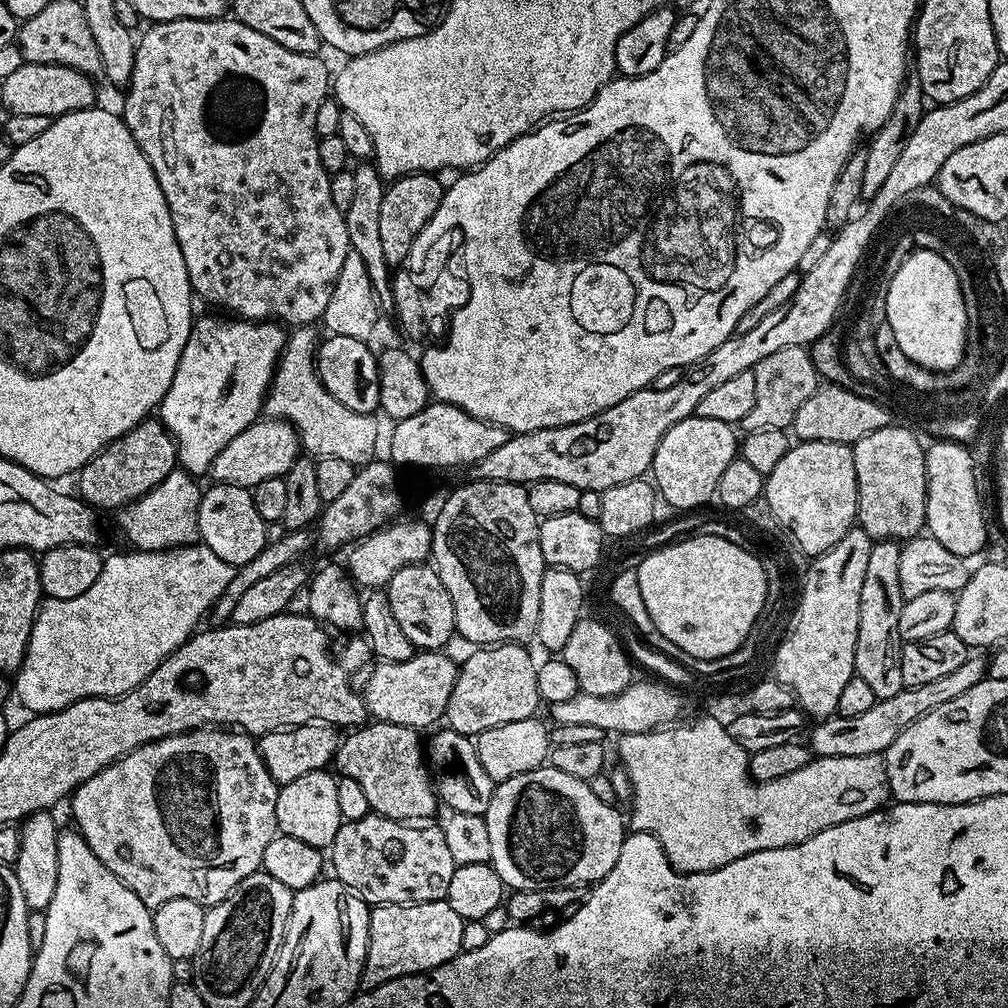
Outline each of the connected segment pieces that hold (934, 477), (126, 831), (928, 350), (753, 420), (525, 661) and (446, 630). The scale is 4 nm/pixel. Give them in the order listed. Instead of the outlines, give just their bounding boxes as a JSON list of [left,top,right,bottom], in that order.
[[924,440,990,558],[70,726,280,910],[886,248,967,372],[739,346,818,432],[446,644,542,738],[386,563,456,650]]

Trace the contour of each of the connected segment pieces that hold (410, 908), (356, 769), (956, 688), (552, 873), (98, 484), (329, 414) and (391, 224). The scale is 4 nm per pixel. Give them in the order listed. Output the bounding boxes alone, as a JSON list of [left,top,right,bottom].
[[363,900,466,988],[335,722,438,822],[806,655,986,758],[483,766,626,892],[79,418,177,510],[263,326,380,466],[379,172,445,266]]

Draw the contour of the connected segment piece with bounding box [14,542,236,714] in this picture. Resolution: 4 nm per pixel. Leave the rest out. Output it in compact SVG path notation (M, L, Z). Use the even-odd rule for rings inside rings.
M203 542L187 544L184 548L168 548L164 552L142 552L139 550L128 550L132 552L120 552L117 556L108 556L102 566L102 574L98 574L94 586L90 590L78 594L78 598L66 598L65 600L45 599L36 611L34 626L30 630L30 638L26 646L24 661L20 663L14 679L14 696L20 699L20 704L24 708L29 708L29 713L39 714L41 712L57 712L66 706L70 706L79 700L85 700L87 696L106 696L109 698L119 698L130 690L134 690L146 678L150 678L152 671L165 660L167 656L176 648L188 641L189 636L197 631L200 619L205 619L212 607L212 603L220 597L222 590L230 586L230 578L234 578L236 568L228 564L214 550L210 550Z

